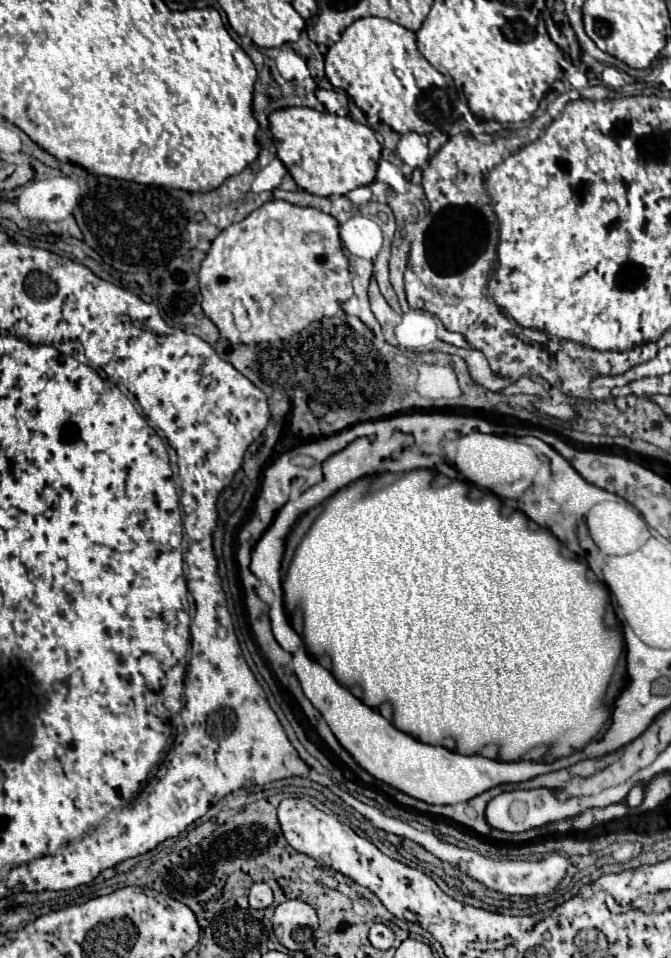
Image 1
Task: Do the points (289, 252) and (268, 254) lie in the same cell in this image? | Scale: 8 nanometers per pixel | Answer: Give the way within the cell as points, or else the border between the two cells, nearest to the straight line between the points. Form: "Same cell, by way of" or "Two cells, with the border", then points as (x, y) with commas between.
Same cell, by way of (278, 251)

